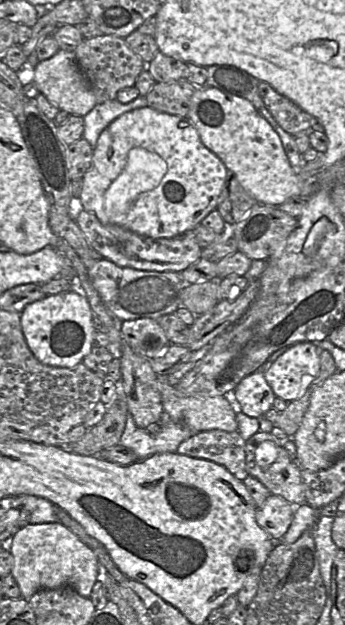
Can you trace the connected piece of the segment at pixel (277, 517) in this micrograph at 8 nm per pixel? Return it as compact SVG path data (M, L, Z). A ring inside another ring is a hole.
M270 495L257 509L256 521L275 541L280 541L291 525L294 508L283 498Z

